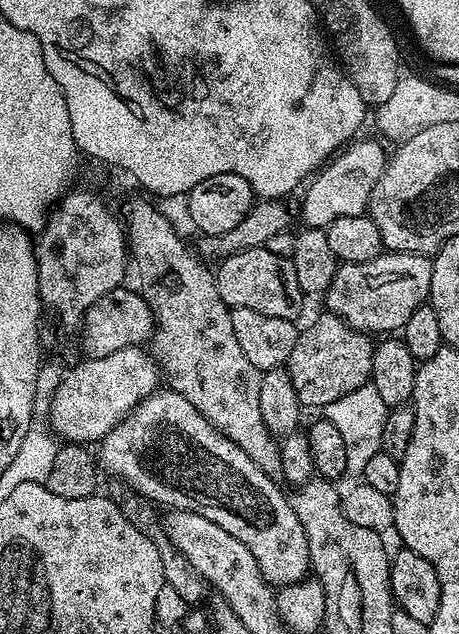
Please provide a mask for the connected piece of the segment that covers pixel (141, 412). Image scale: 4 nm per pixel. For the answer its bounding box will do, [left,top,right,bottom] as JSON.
[96,390,311,586]

